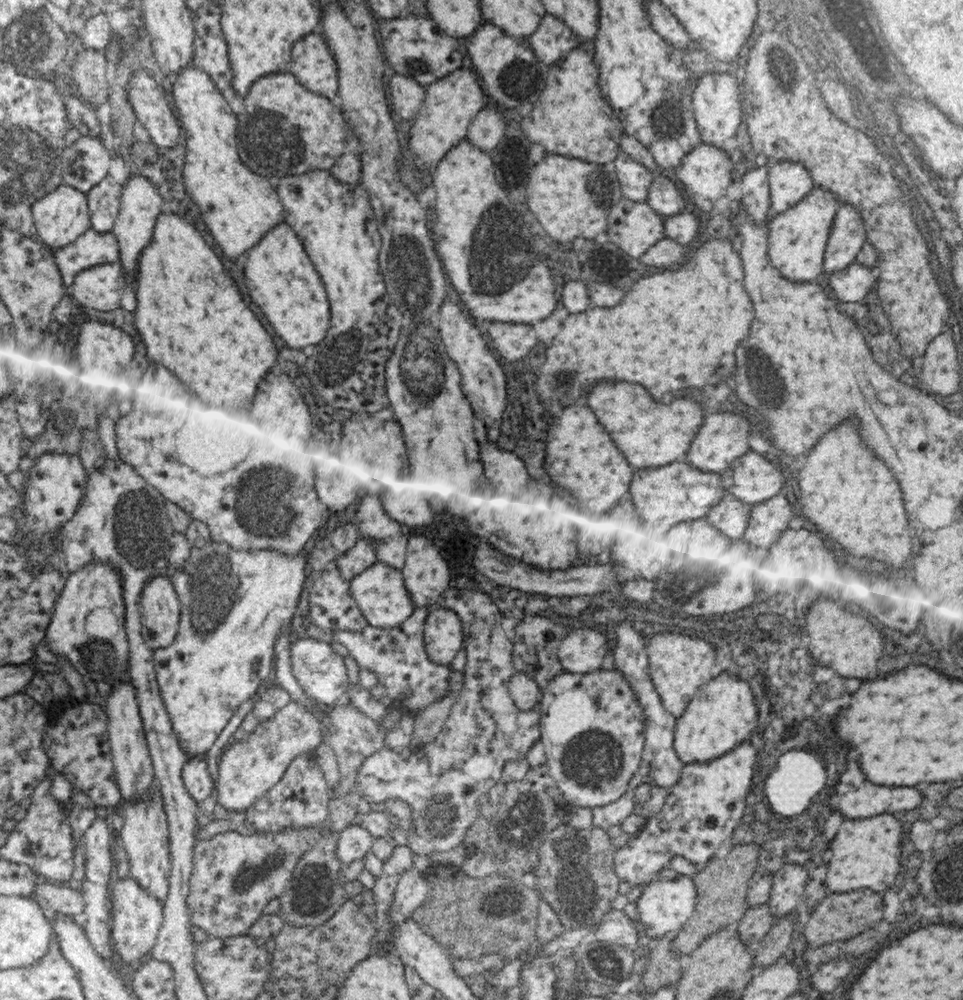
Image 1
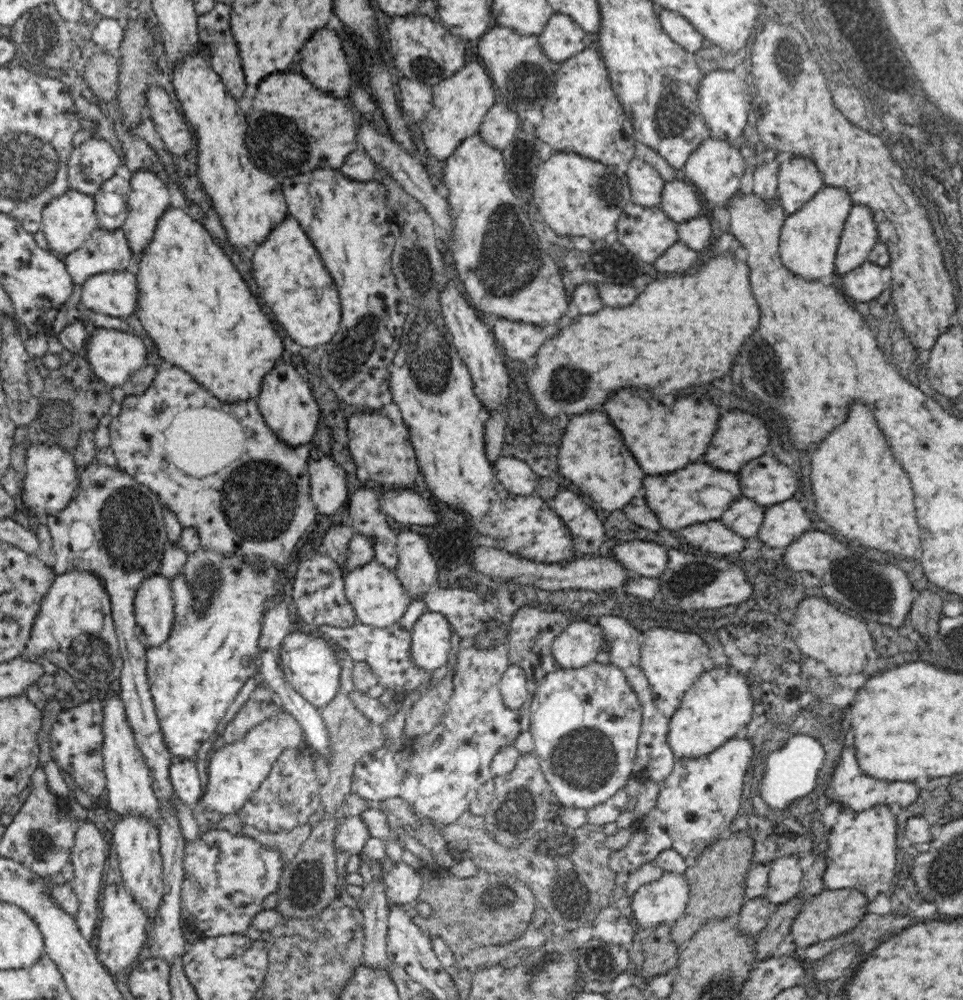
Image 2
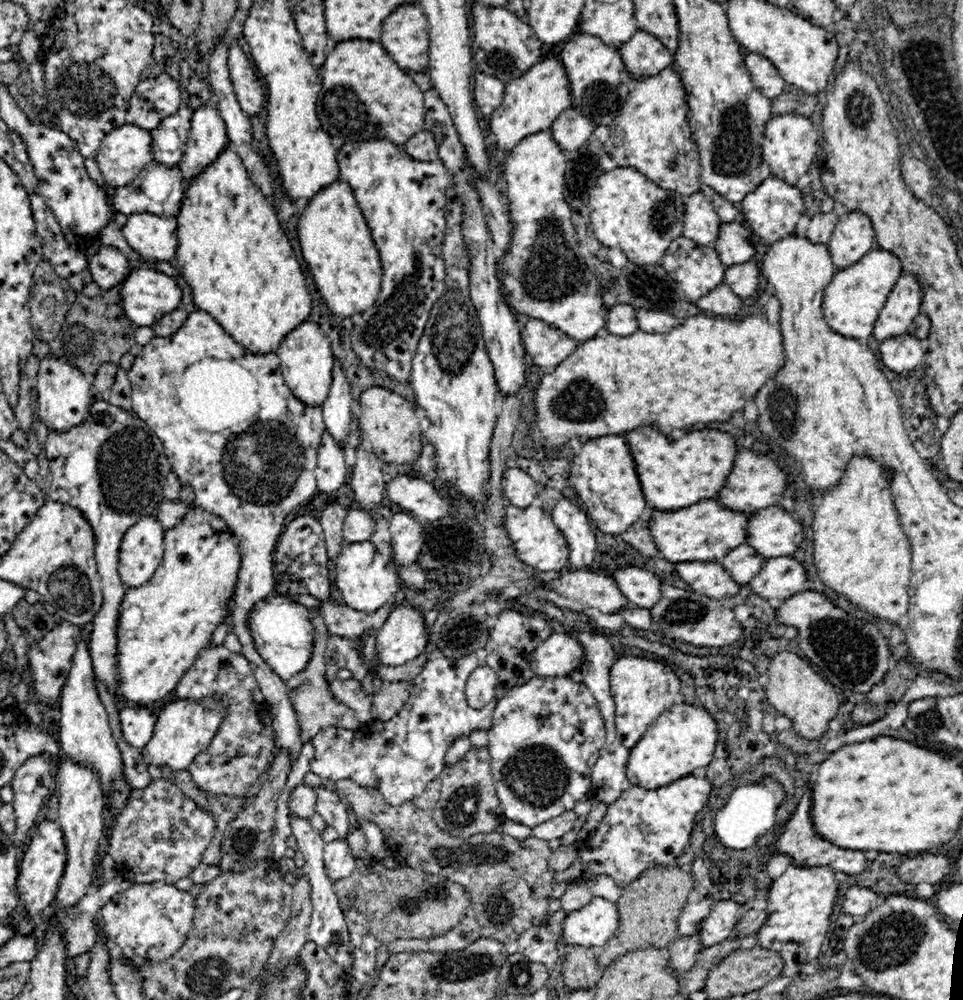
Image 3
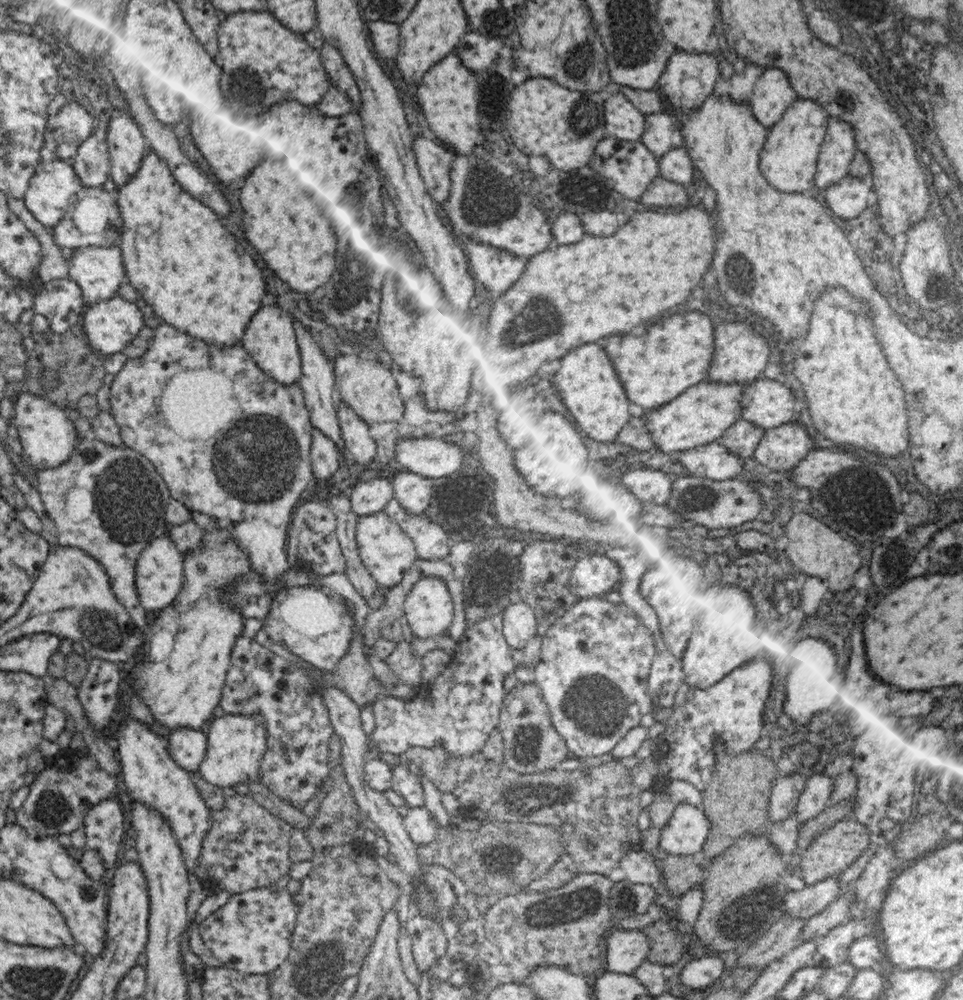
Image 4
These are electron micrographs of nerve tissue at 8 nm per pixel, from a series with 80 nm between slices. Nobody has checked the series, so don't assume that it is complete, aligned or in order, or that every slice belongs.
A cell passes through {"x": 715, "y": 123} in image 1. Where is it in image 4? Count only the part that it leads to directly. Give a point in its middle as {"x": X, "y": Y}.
{"x": 686, "y": 15}

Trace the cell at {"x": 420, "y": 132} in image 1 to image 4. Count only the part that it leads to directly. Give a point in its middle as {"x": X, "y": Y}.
{"x": 439, "y": 21}

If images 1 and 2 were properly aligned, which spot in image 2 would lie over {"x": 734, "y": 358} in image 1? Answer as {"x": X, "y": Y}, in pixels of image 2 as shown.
{"x": 743, "y": 361}

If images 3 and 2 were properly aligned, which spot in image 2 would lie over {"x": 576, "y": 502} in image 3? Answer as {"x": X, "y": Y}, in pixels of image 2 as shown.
{"x": 575, "y": 485}

